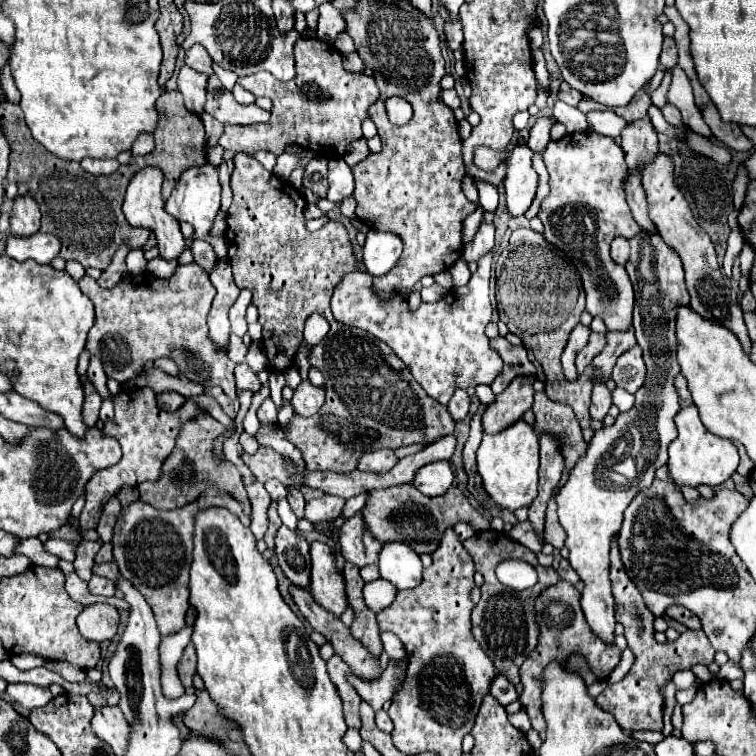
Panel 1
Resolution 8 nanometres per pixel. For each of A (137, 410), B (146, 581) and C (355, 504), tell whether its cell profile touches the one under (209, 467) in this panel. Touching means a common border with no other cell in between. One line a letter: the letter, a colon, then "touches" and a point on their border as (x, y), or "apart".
A: touches (171, 451)
B: touches (196, 499)
C: apart

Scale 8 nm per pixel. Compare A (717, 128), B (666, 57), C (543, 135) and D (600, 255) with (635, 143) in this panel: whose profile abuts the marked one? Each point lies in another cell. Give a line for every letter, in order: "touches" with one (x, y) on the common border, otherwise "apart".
A: apart
B: apart
C: apart
D: touches (624, 156)

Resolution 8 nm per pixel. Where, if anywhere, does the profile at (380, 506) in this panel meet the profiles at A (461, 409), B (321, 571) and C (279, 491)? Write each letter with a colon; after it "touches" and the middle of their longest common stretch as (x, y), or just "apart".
A: apart
B: apart
C: apart

